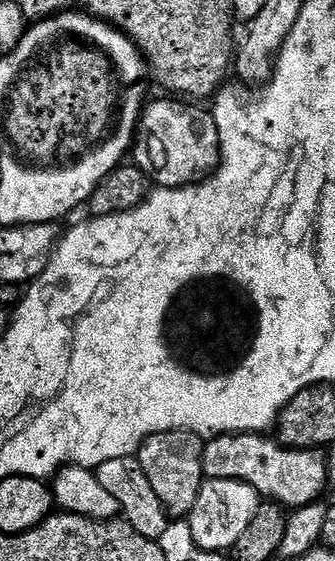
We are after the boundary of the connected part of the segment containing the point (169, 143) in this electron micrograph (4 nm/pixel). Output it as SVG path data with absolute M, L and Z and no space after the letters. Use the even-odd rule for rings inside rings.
M184 99L168 100L172 101L149 100L145 104L136 130L134 163L148 176L153 186L161 189L181 189L183 185L194 185L203 181L220 166L220 140L216 120L207 108L199 109L196 106L199 104L189 103Z

